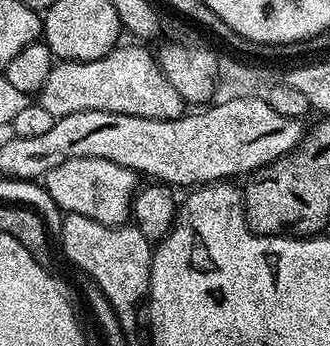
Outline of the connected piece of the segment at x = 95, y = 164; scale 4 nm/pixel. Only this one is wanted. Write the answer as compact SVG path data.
M84 157L67 159L67 163L59 163L59 167L47 171L43 186L62 214L87 215L87 219L95 219L95 223L104 225L124 225L131 217L131 206L139 188L139 177L132 169L119 167L119 163Z

